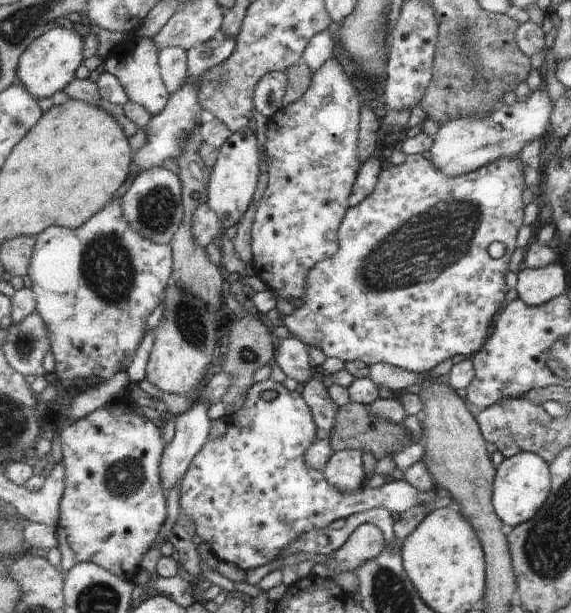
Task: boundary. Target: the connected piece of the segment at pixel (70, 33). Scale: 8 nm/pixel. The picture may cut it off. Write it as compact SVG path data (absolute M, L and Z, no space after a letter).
M52 27L48 33L36 39L23 55L18 69L19 83L31 91L36 99L53 98L76 79L76 73L86 59L84 47L86 43L75 28Z

